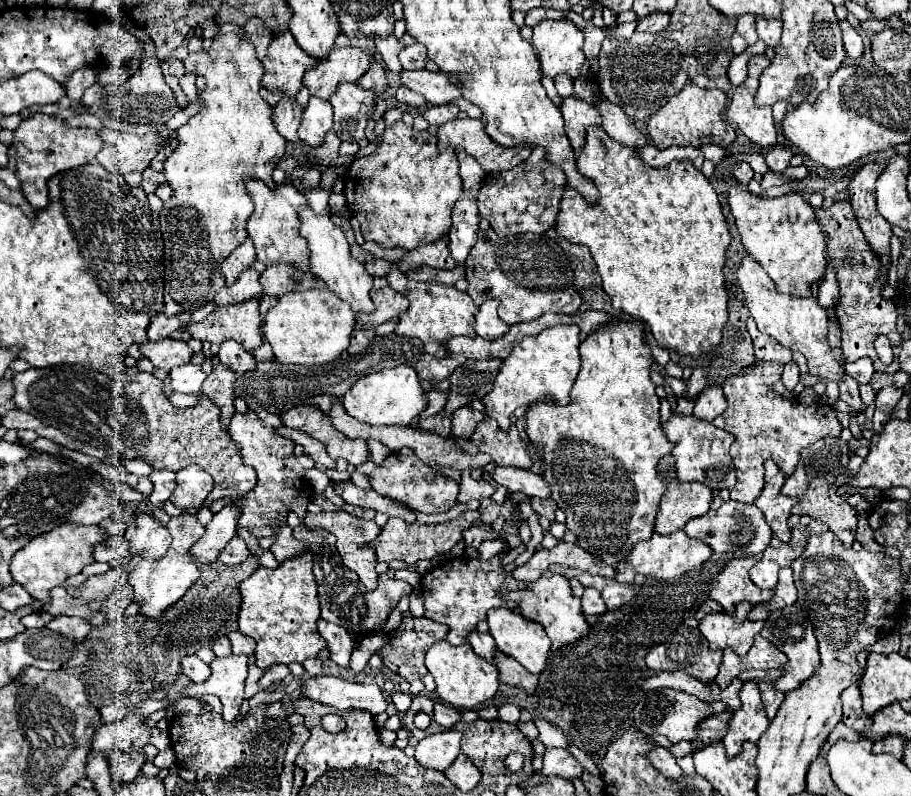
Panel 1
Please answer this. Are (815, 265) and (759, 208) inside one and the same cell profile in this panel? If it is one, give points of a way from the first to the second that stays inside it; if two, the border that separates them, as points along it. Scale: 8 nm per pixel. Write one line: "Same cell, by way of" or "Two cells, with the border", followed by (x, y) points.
Same cell, by way of (801, 264), (768, 235)

